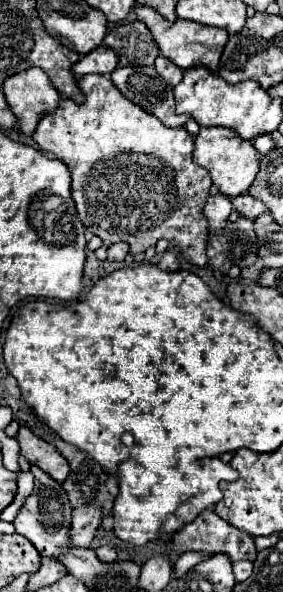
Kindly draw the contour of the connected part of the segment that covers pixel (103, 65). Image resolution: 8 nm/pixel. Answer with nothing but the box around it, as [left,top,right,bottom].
[72,46,118,76]

